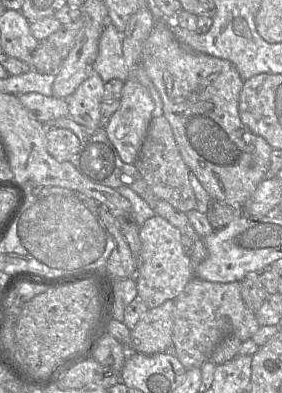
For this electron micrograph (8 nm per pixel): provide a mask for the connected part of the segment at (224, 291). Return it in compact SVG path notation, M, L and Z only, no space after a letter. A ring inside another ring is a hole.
M194 276L174 300L173 354L187 370L201 368L209 361L217 345L227 335L233 334L244 342L261 327L256 315L245 305L238 281L217 283Z

